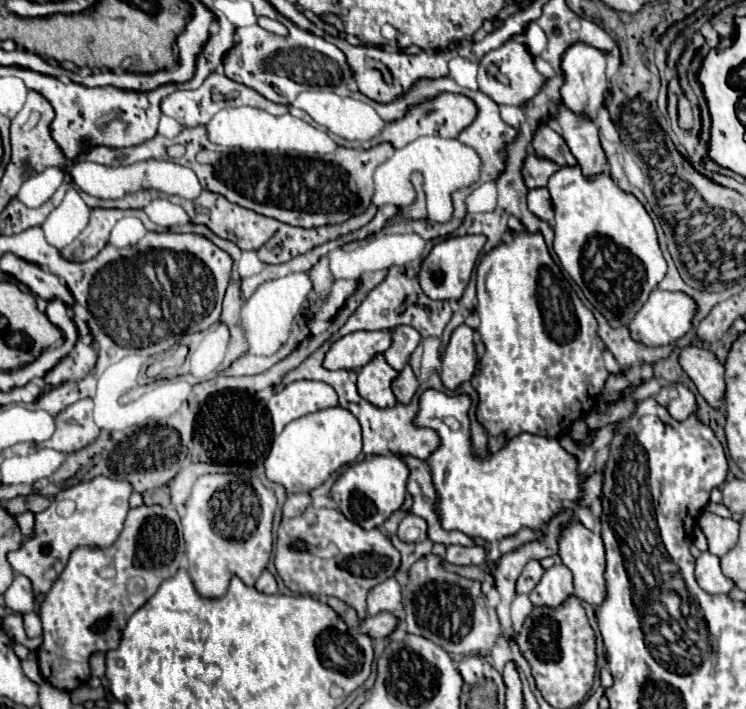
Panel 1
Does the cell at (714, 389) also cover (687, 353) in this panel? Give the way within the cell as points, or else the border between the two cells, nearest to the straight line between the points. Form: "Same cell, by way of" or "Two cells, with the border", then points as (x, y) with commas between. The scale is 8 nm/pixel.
Same cell, by way of (717, 388)

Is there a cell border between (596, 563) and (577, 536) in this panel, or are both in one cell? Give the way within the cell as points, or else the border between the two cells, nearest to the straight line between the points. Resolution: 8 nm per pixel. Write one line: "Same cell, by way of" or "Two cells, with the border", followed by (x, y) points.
Same cell, by way of (584, 548)

